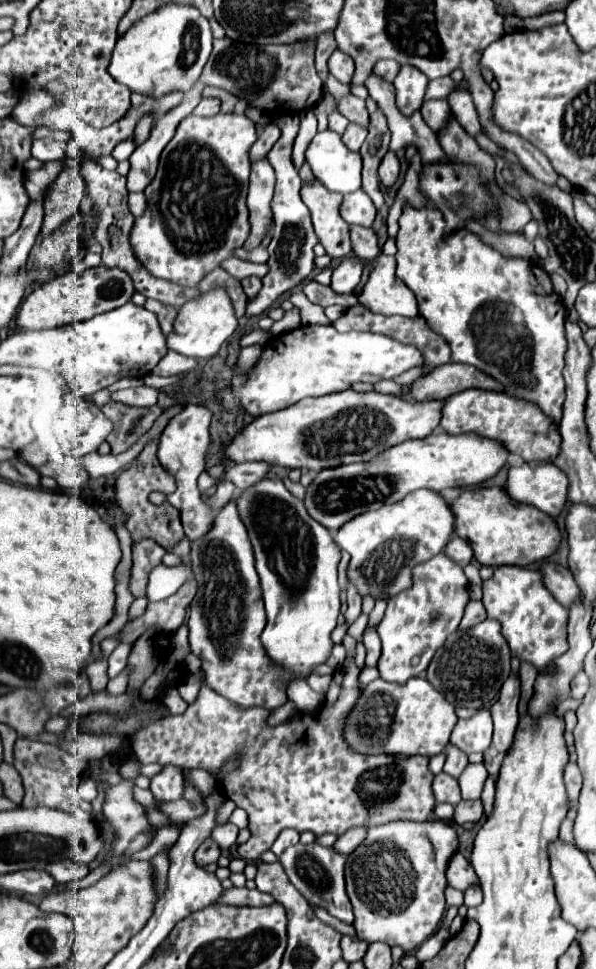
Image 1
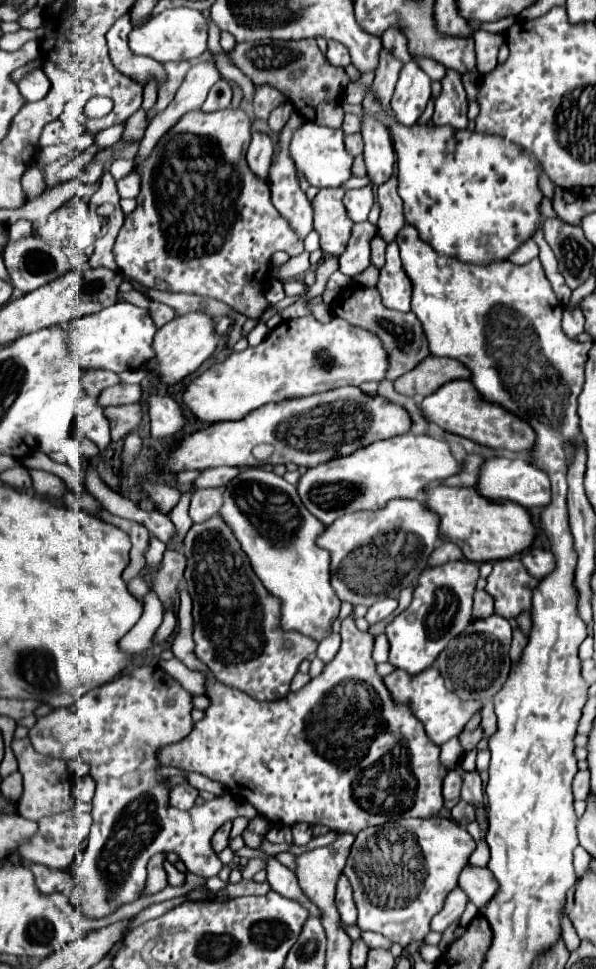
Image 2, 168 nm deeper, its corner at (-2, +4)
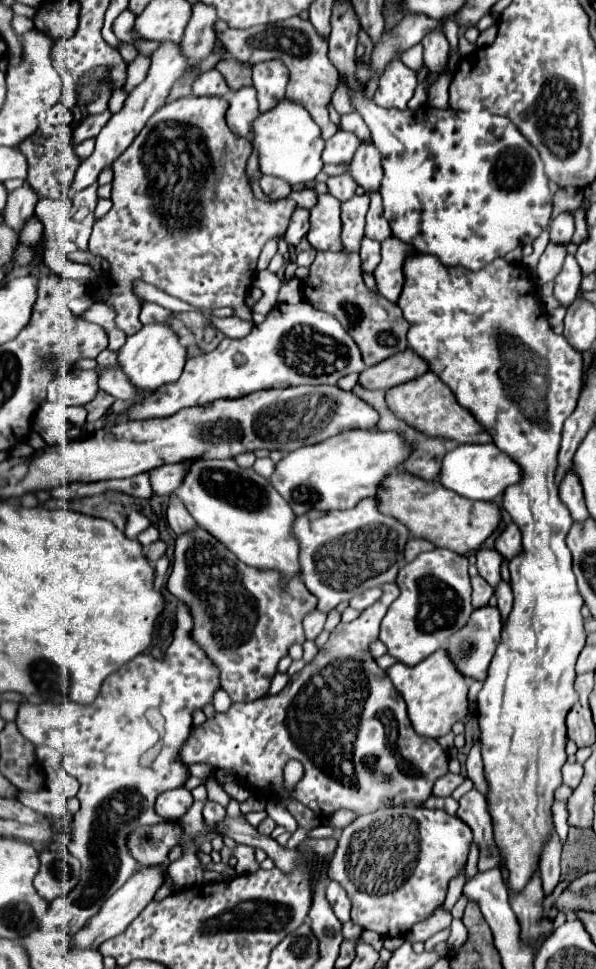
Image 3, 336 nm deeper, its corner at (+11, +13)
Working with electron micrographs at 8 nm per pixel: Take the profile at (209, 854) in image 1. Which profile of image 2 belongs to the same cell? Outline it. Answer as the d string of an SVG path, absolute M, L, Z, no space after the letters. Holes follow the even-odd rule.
M224 823L214 835L212 835L212 849L216 853L220 853L222 849L228 847L228 839L230 839L230 829L232 829L232 823Z

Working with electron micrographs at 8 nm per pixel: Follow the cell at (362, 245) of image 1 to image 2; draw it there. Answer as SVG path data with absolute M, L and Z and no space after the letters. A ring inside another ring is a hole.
M374 235L370 239L370 251L372 251L372 265L382 267L384 265L384 251L386 251L386 241L380 235Z

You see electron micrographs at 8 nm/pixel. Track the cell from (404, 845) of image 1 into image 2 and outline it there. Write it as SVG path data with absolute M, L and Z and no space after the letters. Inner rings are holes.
M426 817L382 827L368 827L356 835L344 875L354 889L360 931L374 931L402 947L424 941L432 917L444 907L446 895L458 885L458 873L468 863L476 843L448 817Z

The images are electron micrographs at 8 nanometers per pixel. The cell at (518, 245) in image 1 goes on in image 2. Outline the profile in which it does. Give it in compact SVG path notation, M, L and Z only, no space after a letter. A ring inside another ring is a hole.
M528 239L528 241L524 241L524 243L510 255L508 261L516 263L516 265L522 265L522 263L532 261L534 257L538 257L538 245L534 243L534 239Z

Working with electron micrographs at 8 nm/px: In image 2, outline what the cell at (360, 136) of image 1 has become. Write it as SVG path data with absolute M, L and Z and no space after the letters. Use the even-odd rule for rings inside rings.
M354 133L354 135L346 135L346 139L344 139L344 143L346 143L346 149L356 157L358 153L362 153L362 149L364 149L364 143L362 143L362 135L360 133Z

